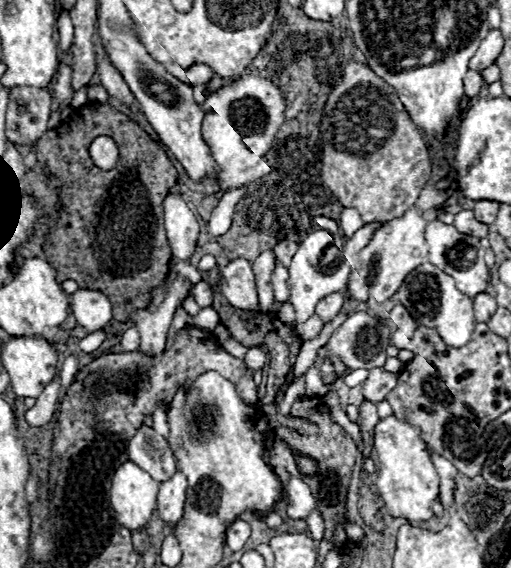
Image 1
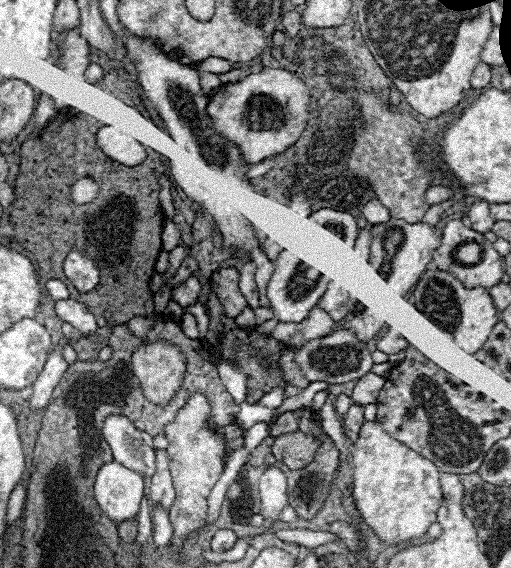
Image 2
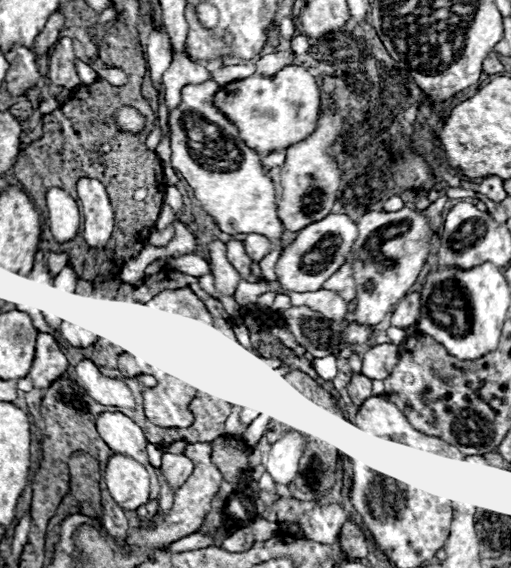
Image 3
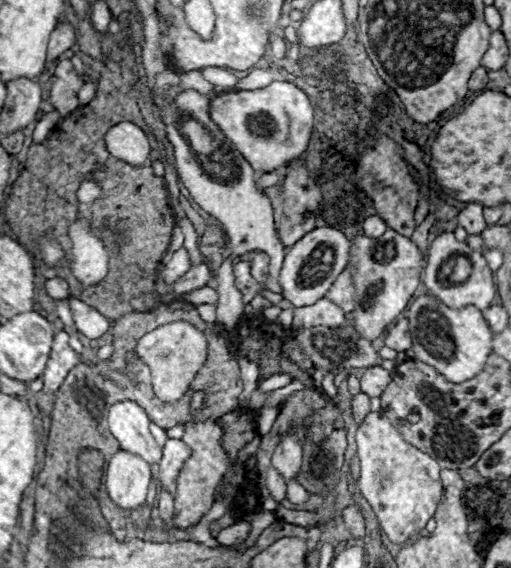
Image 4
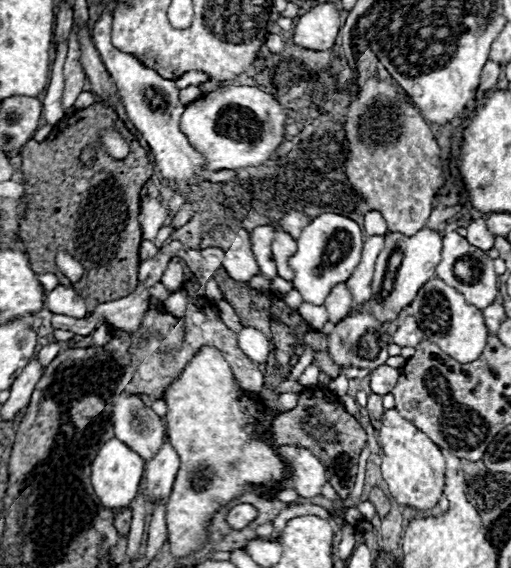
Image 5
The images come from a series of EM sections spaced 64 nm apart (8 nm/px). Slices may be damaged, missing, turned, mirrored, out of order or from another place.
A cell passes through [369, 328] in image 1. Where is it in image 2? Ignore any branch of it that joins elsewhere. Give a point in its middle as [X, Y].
[340, 357]

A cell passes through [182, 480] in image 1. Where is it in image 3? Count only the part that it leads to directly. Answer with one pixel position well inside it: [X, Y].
[177, 467]

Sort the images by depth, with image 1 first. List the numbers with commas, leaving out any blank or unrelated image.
1, 5, 2, 4, 3

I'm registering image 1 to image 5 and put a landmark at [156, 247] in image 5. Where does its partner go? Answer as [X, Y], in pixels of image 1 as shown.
[187, 261]

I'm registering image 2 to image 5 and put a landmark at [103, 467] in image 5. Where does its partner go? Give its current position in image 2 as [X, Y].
[106, 486]

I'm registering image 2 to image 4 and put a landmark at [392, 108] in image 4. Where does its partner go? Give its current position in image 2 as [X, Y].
[393, 97]

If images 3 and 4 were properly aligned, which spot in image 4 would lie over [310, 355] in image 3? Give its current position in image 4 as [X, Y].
[313, 374]

